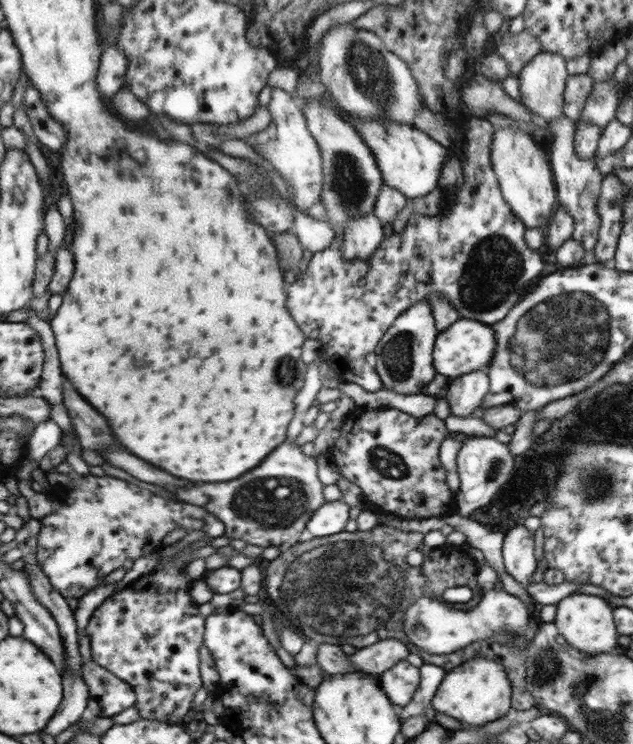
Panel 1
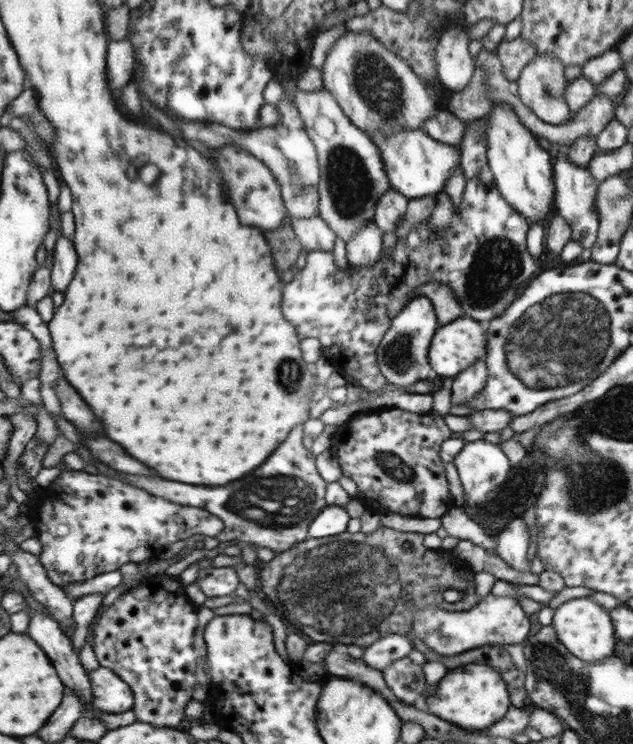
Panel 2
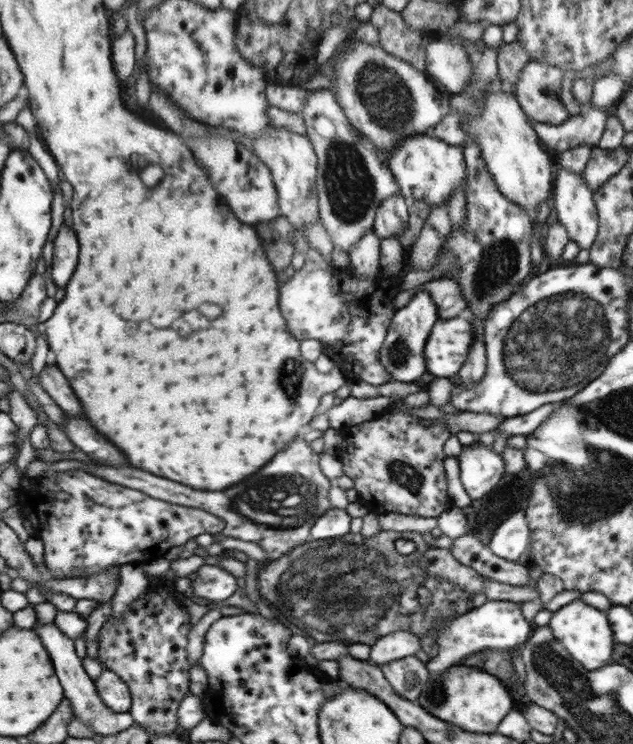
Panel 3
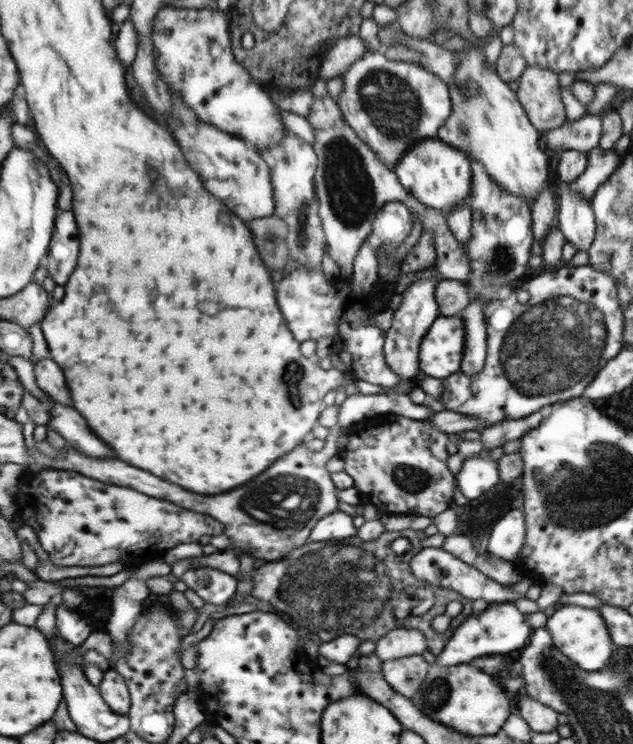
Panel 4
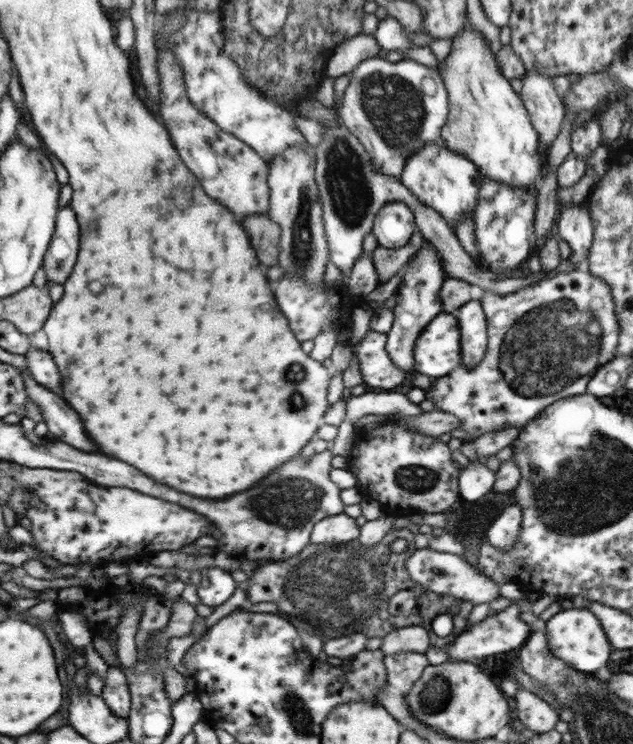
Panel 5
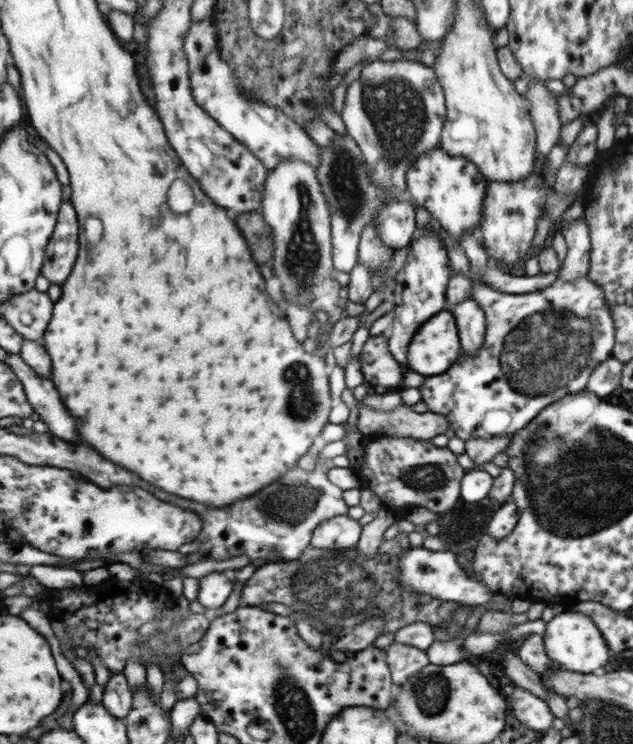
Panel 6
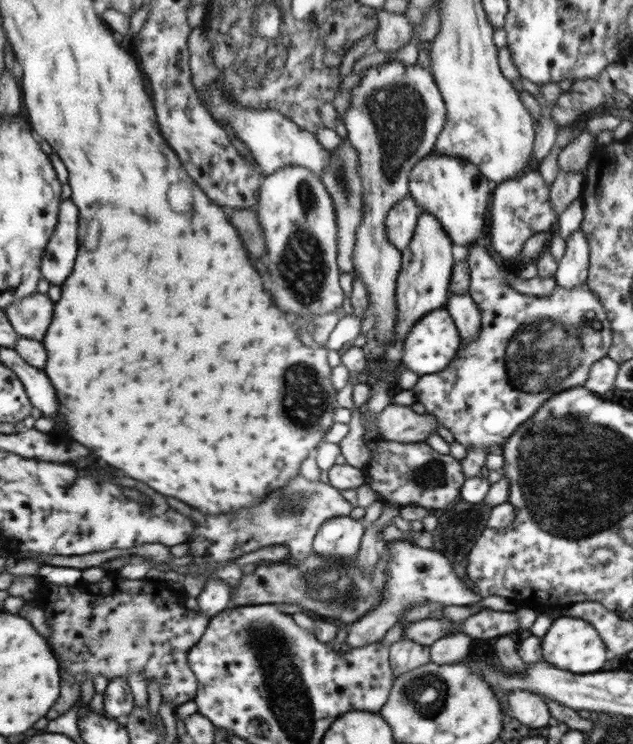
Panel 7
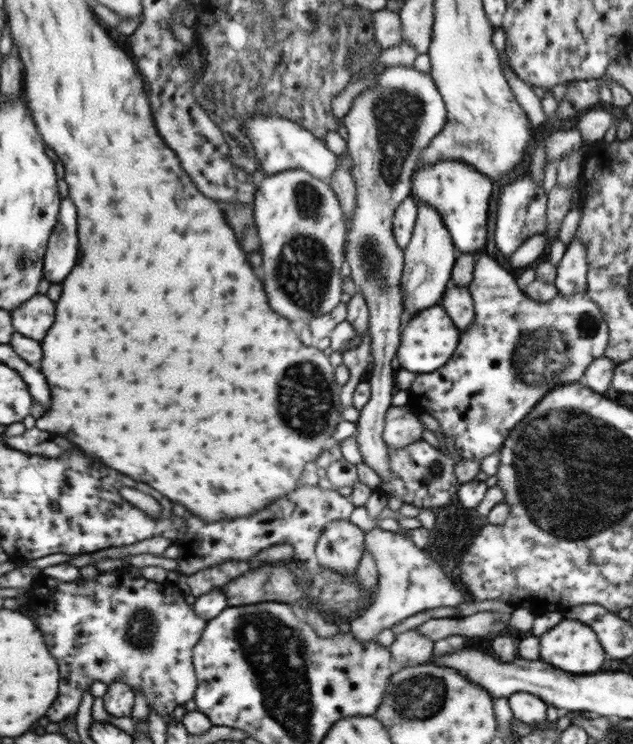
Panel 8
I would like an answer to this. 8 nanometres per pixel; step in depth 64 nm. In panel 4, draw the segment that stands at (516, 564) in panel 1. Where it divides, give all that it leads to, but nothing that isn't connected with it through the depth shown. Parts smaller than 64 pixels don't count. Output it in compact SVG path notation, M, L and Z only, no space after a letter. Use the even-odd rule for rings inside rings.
M522 510L509 511L490 532L487 551L504 560L514 561L526 540L525 516Z

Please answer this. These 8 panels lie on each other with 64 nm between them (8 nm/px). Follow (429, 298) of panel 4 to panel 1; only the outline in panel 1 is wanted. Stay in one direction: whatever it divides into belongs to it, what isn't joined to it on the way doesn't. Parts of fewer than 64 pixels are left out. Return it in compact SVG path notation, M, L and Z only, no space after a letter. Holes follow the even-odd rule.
M418 301L411 309L408 309L394 322L386 335L375 345L375 361L378 363L378 371L383 381L383 388L393 390L398 394L418 394L421 388L433 380L436 369L433 365L432 353L439 329L435 325L433 308L426 301Z

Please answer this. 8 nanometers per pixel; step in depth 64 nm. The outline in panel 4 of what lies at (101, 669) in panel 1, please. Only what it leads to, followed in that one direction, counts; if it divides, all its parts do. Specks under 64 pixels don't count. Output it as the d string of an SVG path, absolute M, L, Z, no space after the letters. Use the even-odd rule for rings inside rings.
M116 669L104 672L104 679L100 685L101 693L118 714L130 714L132 710L131 687L127 678Z

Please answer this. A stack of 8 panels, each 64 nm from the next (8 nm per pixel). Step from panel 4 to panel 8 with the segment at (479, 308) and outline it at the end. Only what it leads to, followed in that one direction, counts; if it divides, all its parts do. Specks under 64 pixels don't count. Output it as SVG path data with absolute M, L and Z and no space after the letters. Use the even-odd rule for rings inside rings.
M454 281L448 286L441 304L461 332L465 331L476 317L473 298L468 287L456 286Z

